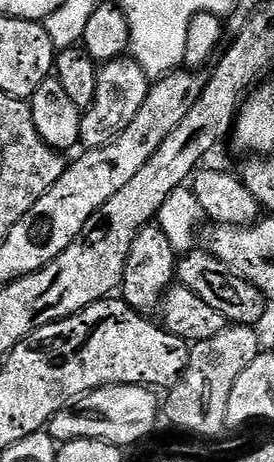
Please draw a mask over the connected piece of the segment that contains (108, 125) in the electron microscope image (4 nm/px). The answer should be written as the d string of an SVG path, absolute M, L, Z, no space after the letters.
M125 55L117 61L105 61L98 69L98 89L94 91L94 103L83 110L80 119L79 144L84 149L100 149L107 145L138 115L150 88L150 78L137 61Z

